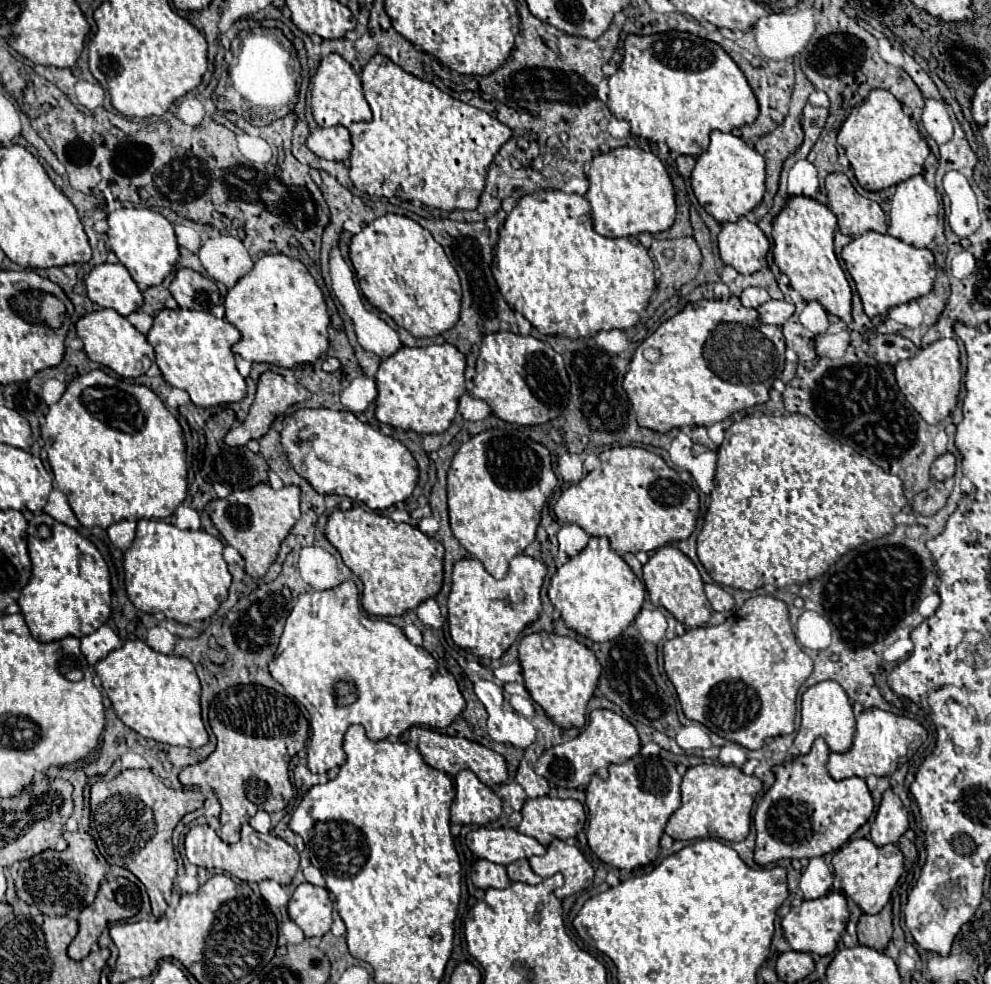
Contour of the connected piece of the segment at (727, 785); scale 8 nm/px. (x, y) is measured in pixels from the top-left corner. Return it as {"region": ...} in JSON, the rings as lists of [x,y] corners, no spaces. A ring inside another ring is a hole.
{"region":[[[699,764],[691,766],[681,782],[683,806],[669,818],[665,832],[675,840],[719,838],[727,842],[741,842],[749,834],[751,808],[763,782],[757,776],[747,776],[735,766]]]}

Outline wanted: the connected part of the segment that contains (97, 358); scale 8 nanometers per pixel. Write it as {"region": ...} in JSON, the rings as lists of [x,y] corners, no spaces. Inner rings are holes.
{"region":[[[97,310],[85,314],[83,318],[79,318],[75,328],[77,328],[77,336],[85,344],[83,350],[89,356],[89,360],[111,368],[115,374],[123,378],[137,378],[145,374],[149,366],[155,362],[153,346],[147,342],[147,338],[133,324],[129,324],[125,316],[117,314],[115,310]]]}

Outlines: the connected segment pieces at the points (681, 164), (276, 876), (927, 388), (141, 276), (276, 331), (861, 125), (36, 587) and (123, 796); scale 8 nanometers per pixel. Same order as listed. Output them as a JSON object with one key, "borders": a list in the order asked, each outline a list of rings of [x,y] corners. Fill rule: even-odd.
{"borders":[[[[679,156],[677,158],[677,168],[679,168],[679,174],[683,178],[689,178],[691,176],[693,166],[695,166],[695,158],[693,156]]],[[[249,824],[241,828],[241,840],[233,844],[233,864],[229,864],[229,874],[237,876],[243,882],[275,880],[285,886],[291,884],[297,868],[299,868],[299,854],[291,844],[287,844],[275,834],[261,834],[253,830]]],[[[941,338],[921,348],[917,356],[895,364],[895,378],[903,396],[927,424],[943,422],[955,410],[961,390],[961,362],[957,342],[953,338]]],[[[119,208],[107,216],[109,230],[107,230],[107,242],[111,252],[117,254],[119,262],[129,270],[133,280],[143,286],[157,286],[165,280],[165,276],[173,270],[179,246],[175,240],[175,232],[171,222],[155,212],[155,210],[137,210],[137,208]]],[[[285,254],[259,258],[253,270],[227,292],[223,304],[225,320],[241,332],[241,340],[233,344],[233,352],[249,362],[295,368],[315,362],[329,348],[329,314],[323,292],[309,270]]],[[[873,90],[863,104],[855,106],[849,114],[849,118],[843,122],[839,134],[837,134],[837,142],[845,148],[845,156],[851,162],[851,168],[855,172],[855,178],[859,182],[859,186],[863,190],[881,191],[889,186],[895,186],[915,174],[923,174],[923,164],[929,156],[929,146],[925,142],[925,138],[919,134],[919,130],[911,124],[911,118],[907,114],[903,114],[901,110],[901,102],[887,90]]],[[[37,514],[27,528],[27,548],[33,572],[17,604],[37,642],[55,642],[67,636],[83,638],[107,622],[111,614],[109,570],[87,538],[47,514]]],[[[123,770],[113,780],[97,780],[91,786],[91,836],[101,852],[101,856],[117,866],[123,866],[131,870],[147,888],[147,894],[151,898],[153,916],[161,916],[167,910],[167,900],[171,896],[173,878],[177,874],[177,862],[173,856],[171,846],[171,834],[175,824],[187,814],[203,806],[205,796],[195,790],[173,790],[165,786],[151,770]]]]}

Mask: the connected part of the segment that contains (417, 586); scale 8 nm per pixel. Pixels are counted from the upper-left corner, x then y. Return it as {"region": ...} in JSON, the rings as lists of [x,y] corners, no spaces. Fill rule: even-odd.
{"region":[[[361,506],[351,510],[335,510],[325,526],[327,540],[339,550],[345,566],[359,576],[363,582],[361,606],[371,616],[401,616],[407,610],[415,610],[427,598],[433,598],[443,584],[443,544],[425,536],[419,528],[411,524],[395,524],[391,518],[381,516]]]}

